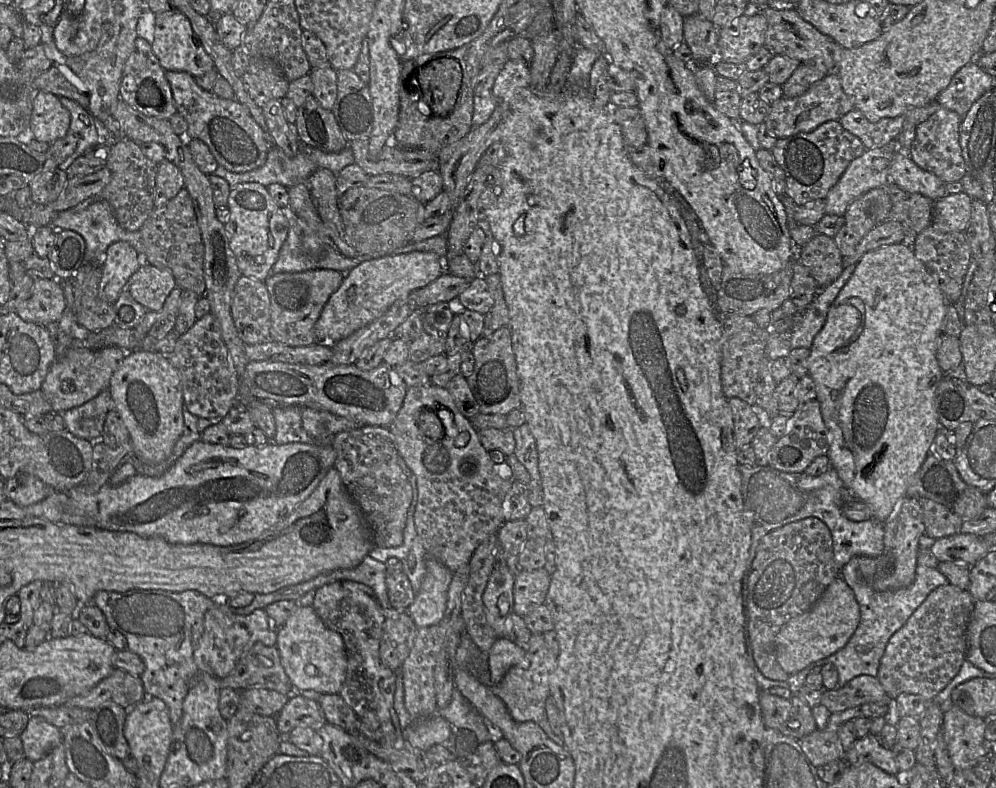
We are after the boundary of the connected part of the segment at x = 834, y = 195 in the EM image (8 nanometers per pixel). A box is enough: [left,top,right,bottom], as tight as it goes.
[824,144,896,216]

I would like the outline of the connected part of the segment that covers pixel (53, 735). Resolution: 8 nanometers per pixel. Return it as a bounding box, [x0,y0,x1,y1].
[20,716,62,762]

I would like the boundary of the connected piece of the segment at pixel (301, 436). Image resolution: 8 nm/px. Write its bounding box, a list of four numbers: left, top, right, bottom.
[272,405,331,445]

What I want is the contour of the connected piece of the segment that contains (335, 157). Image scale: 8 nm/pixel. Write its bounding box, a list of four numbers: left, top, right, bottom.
[214,141,354,188]

